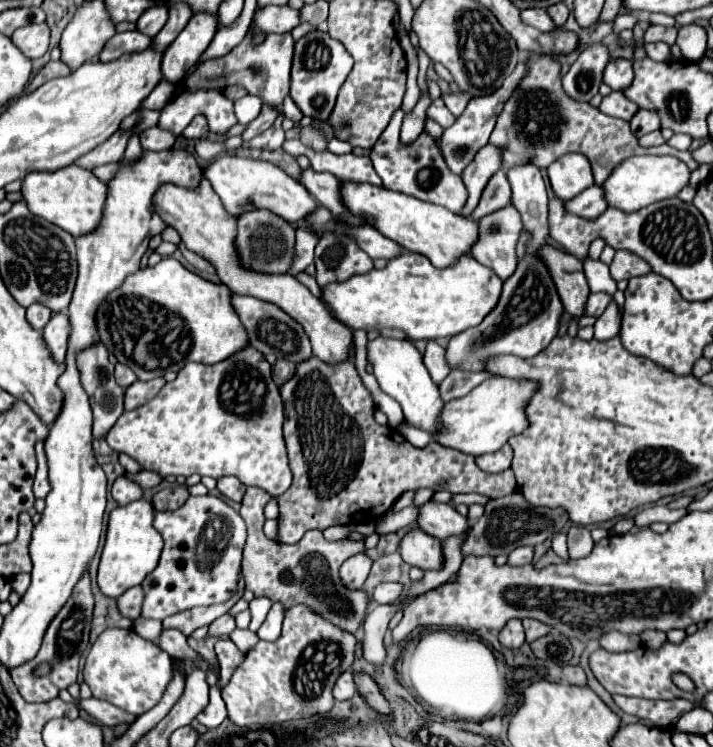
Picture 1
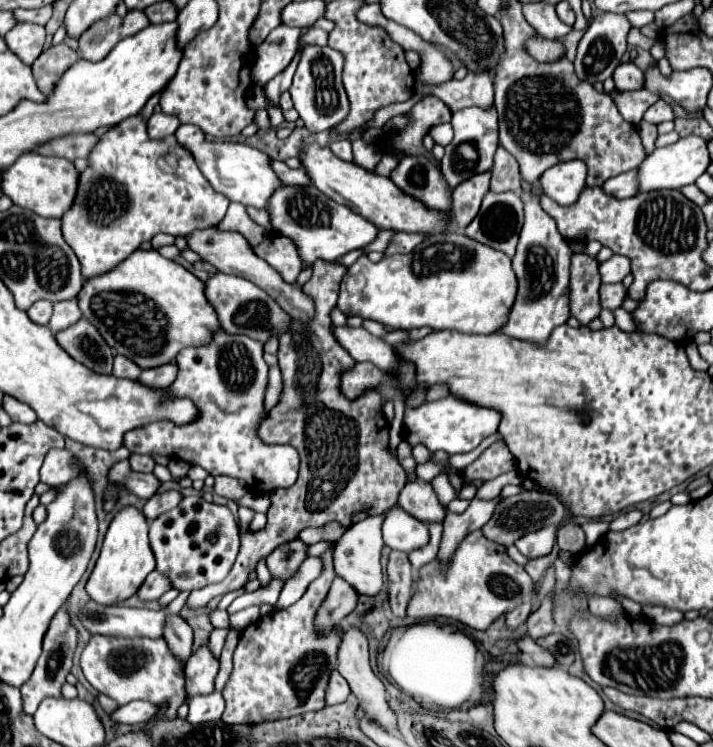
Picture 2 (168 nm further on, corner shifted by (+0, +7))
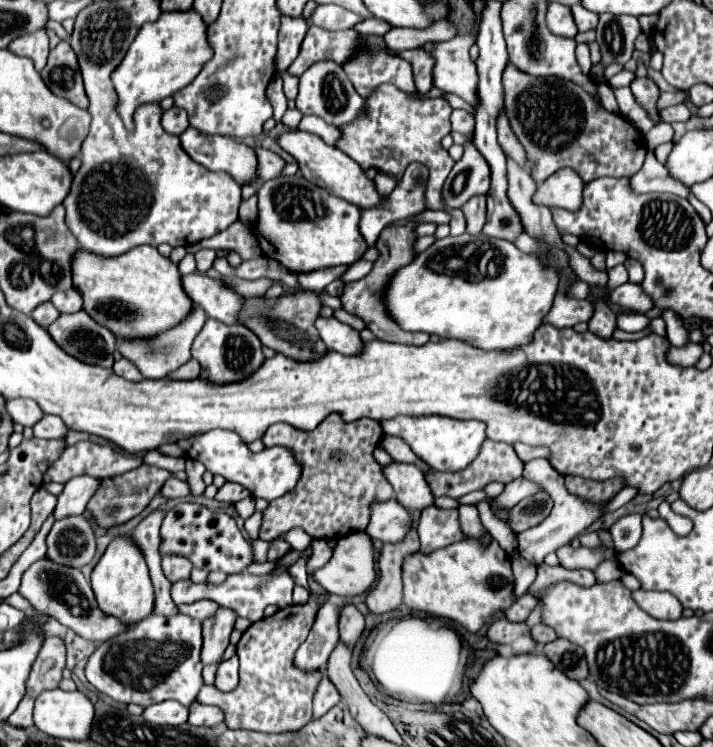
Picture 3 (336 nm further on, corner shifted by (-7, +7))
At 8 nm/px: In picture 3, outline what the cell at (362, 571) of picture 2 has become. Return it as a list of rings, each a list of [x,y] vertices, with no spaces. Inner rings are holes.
[[[362,531],[362,533],[352,533],[346,535],[344,539],[338,539],[338,545],[334,549],[332,559],[316,569],[312,573],[312,579],[330,595],[340,595],[340,597],[354,597],[360,593],[366,593],[374,581],[376,581],[376,565],[374,565],[374,547],[370,537]]]

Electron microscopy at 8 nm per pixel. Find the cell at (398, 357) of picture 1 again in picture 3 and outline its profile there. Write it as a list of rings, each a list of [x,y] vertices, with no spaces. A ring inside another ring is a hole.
[[[318,317],[314,321],[314,325],[316,325],[316,329],[320,333],[320,339],[324,341],[326,349],[338,351],[342,355],[356,355],[356,353],[360,353],[362,341],[358,337],[358,331],[354,331],[352,327],[340,323],[334,317],[330,317],[330,319]]]

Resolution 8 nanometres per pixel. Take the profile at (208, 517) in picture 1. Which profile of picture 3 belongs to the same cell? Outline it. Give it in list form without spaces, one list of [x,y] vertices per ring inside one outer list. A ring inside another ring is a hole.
[[[178,503],[172,507],[164,515],[160,537],[162,555],[180,553],[182,557],[188,557],[194,567],[206,567],[208,571],[220,569],[224,573],[240,573],[254,563],[254,549],[238,531],[236,521],[222,511],[210,511],[208,507],[196,503]]]

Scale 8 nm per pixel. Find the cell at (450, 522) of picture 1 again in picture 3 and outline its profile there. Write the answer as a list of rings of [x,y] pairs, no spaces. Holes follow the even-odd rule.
[[[392,461],[382,467],[384,477],[394,487],[396,501],[406,509],[422,511],[428,505],[434,505],[432,491],[424,485],[424,473],[414,463],[400,463]]]

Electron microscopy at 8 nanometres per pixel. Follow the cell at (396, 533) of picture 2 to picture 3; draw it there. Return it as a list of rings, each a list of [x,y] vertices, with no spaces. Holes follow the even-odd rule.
[[[388,499],[388,501],[372,503],[366,533],[372,539],[396,543],[404,537],[404,533],[408,533],[410,523],[412,521],[408,517],[408,511],[396,499]]]

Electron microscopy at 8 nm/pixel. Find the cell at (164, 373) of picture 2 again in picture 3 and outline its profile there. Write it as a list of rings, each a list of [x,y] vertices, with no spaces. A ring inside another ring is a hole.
[[[190,359],[176,373],[172,373],[172,379],[196,379],[196,377],[200,377],[200,363],[196,359]]]

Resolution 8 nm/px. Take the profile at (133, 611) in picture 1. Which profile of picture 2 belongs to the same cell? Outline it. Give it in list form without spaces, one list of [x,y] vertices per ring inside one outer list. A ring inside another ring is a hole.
[[[151,571],[147,575],[147,579],[143,581],[143,585],[137,591],[137,597],[141,601],[157,601],[165,591],[169,591],[169,581],[165,581],[165,577],[161,577],[161,573]]]

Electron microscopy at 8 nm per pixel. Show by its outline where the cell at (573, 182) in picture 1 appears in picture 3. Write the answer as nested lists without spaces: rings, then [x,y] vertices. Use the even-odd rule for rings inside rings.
[[[560,169],[550,175],[542,185],[538,185],[532,201],[544,207],[562,207],[566,211],[580,209],[580,193],[584,183],[572,169]]]

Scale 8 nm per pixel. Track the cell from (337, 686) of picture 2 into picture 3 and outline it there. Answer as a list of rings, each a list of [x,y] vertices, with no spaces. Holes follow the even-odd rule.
[[[322,677],[322,679],[320,679],[320,685],[316,687],[316,693],[314,693],[312,717],[314,717],[314,719],[322,717],[322,715],[328,713],[338,701],[340,701],[340,695],[336,693],[336,689],[332,689],[332,683],[330,683],[326,677]]]

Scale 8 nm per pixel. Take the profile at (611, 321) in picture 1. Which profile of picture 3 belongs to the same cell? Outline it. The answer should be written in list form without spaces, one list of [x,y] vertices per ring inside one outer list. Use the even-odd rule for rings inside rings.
[[[624,313],[624,315],[618,315],[618,327],[622,331],[628,331],[628,333],[636,333],[636,331],[642,331],[650,325],[650,319],[646,315],[640,315],[640,313]]]

